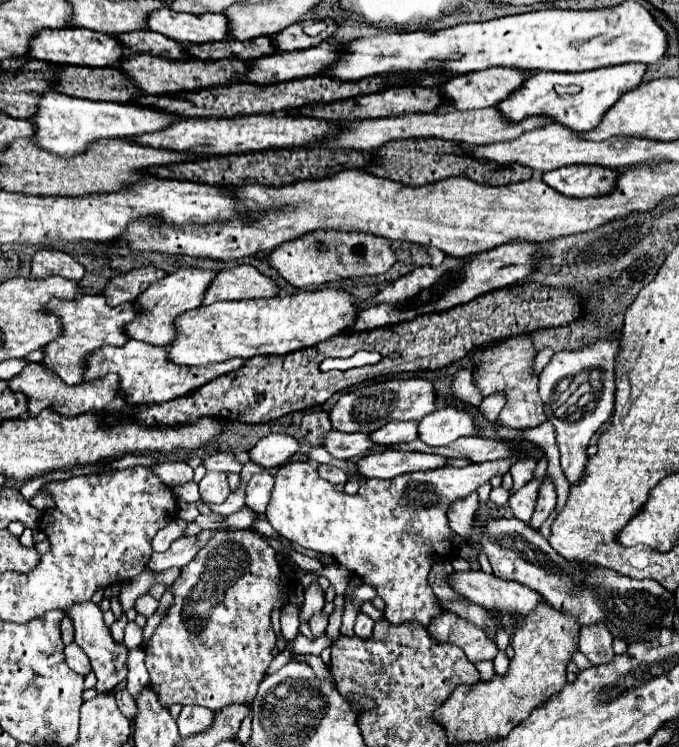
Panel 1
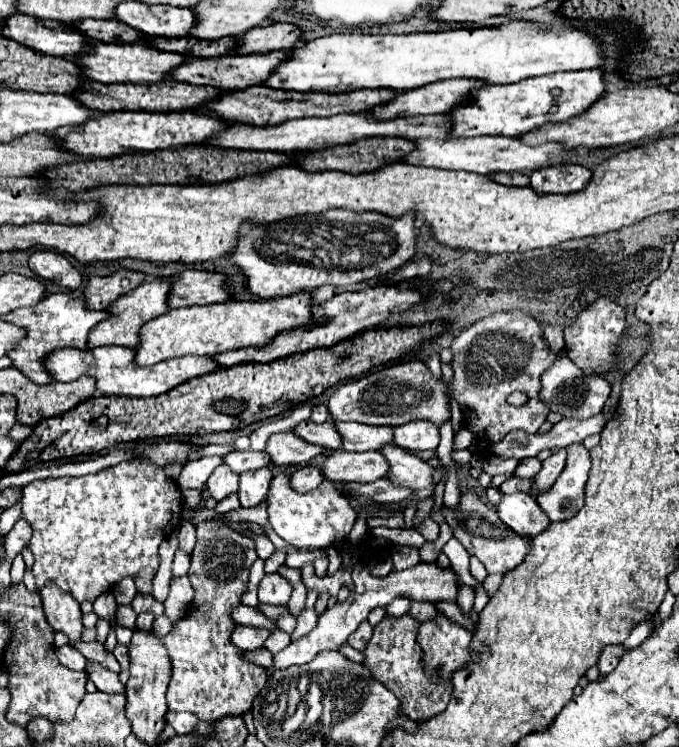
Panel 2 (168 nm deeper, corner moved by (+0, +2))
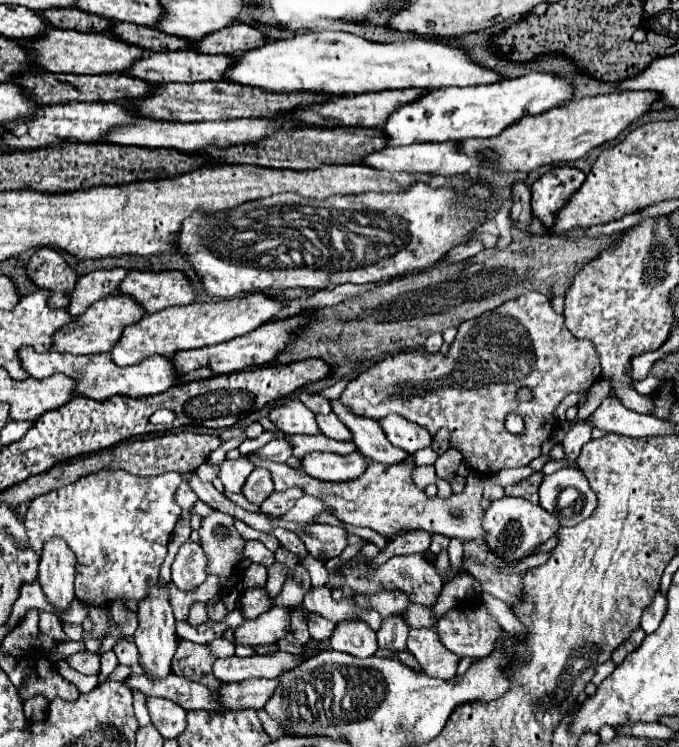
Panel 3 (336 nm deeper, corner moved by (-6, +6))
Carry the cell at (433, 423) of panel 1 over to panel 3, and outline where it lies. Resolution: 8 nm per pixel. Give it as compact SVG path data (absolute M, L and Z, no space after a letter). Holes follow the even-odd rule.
M389 415L385 419L379 421L387 439L401 447L403 451L409 451L411 455L423 447L429 447L433 437L425 427L419 427L417 423L407 421L405 417L397 417L397 415Z

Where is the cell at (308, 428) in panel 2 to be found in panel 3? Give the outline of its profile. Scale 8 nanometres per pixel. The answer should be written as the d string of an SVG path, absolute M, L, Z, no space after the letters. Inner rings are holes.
M289 399L285 405L273 409L269 419L287 435L305 433L305 435L319 435L321 429L315 423L315 413L305 407L299 399Z

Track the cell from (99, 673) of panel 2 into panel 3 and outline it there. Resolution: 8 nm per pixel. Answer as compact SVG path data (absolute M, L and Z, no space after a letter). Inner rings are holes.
M89 651L75 653L75 655L67 657L69 665L71 665L73 669L77 669L79 673L83 673L83 675L99 675L99 671L101 671L99 659L101 659L99 653L89 653Z

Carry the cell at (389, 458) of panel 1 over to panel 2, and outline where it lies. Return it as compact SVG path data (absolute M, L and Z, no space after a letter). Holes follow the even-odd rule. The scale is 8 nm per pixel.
M343 449L329 453L321 467L325 479L333 483L373 483L387 477L387 469L389 465L379 451L349 453Z

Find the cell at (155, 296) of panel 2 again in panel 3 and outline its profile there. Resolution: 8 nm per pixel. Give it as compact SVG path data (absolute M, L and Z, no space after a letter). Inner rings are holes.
M125 293L109 295L93 303L93 307L89 307L89 311L85 311L83 317L75 317L75 321L69 327L63 327L61 331L57 331L57 335L53 337L53 351L71 353L71 355L109 351L121 339L123 329L131 323L137 323L145 313L147 311L131 295L125 295Z

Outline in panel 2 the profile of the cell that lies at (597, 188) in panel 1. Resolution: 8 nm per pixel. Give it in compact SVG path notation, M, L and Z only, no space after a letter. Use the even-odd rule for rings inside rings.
M555 165L533 171L531 189L535 193L573 193L583 189L591 179L591 171L581 165Z

